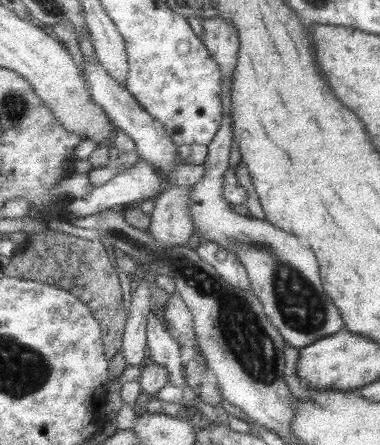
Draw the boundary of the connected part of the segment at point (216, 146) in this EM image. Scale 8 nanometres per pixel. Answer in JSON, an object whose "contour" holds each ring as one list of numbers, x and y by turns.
{"contour":[[215,16,209,21,203,21,206,29,205,44,209,47,211,54,221,65,223,71,223,105,225,105,225,120,221,126,220,133,215,138,215,141,209,145,210,154,207,162,205,162,207,175,194,188,194,194,191,197,191,212,196,223,196,232,201,238,202,242,211,240,219,243,223,248,237,253,241,257,241,261,247,267,252,282,255,285,255,294,261,298,265,305,265,311,269,317,272,318,273,324,280,329,281,334,284,334,285,340,291,344,295,349,307,348,327,338,332,334,337,334,339,331,346,329,345,319,343,313,339,310,337,303,328,294,325,289,324,279,322,278,322,264,320,258,317,257,315,250,311,247,307,239,298,237,292,232,282,230,275,224,268,222,266,219,259,220,259,218,245,217,238,214,232,204,224,196,225,191,225,176,231,169,231,152,233,152,233,140,235,140,235,116,233,116,233,84,231,84,231,77,235,73,235,69,239,67,239,59,241,58,241,32,227,22,221,16]]}

